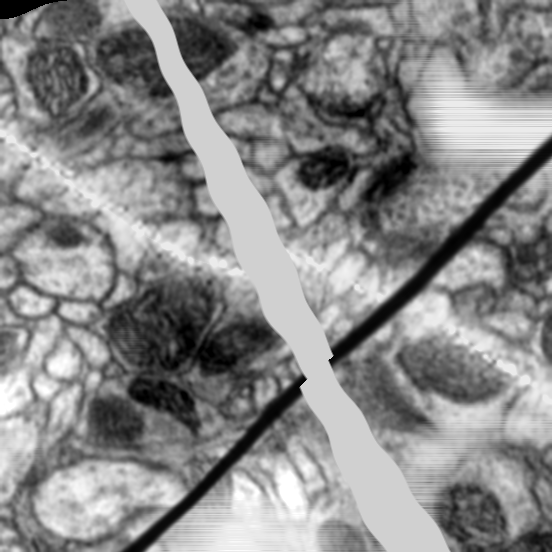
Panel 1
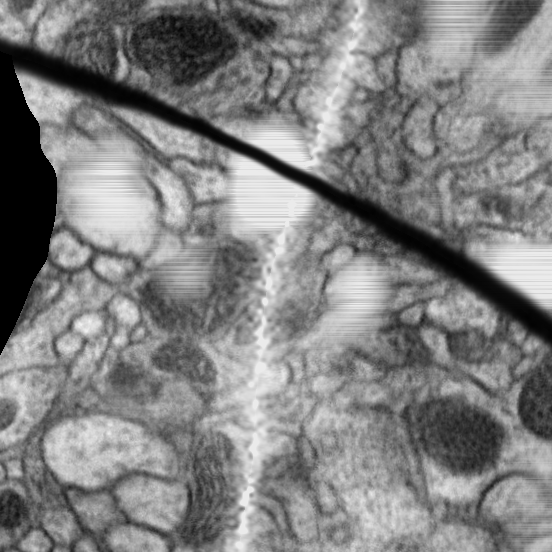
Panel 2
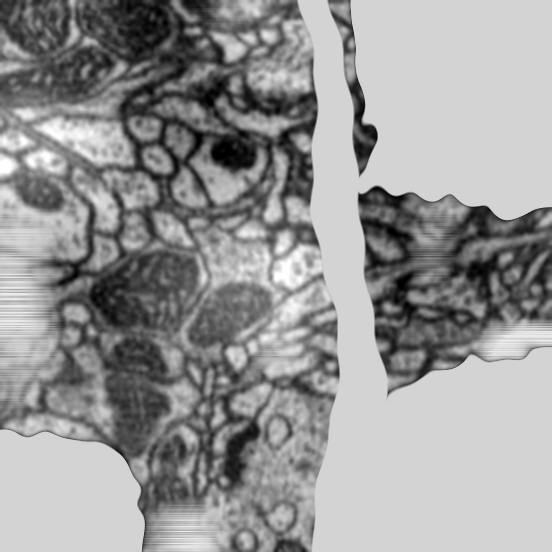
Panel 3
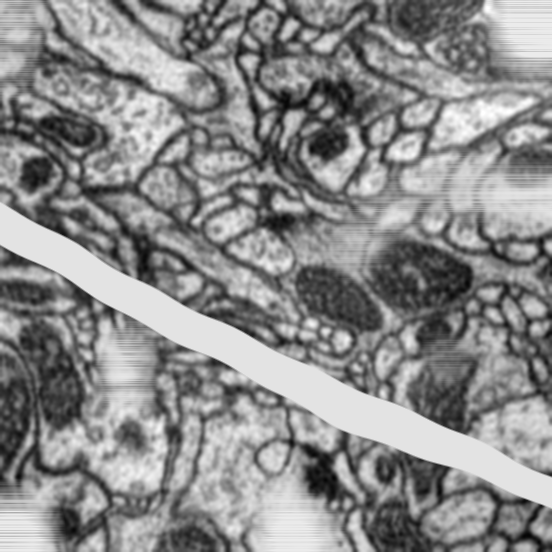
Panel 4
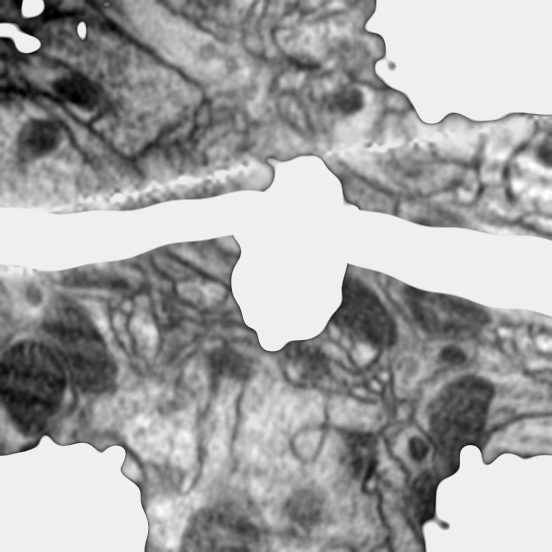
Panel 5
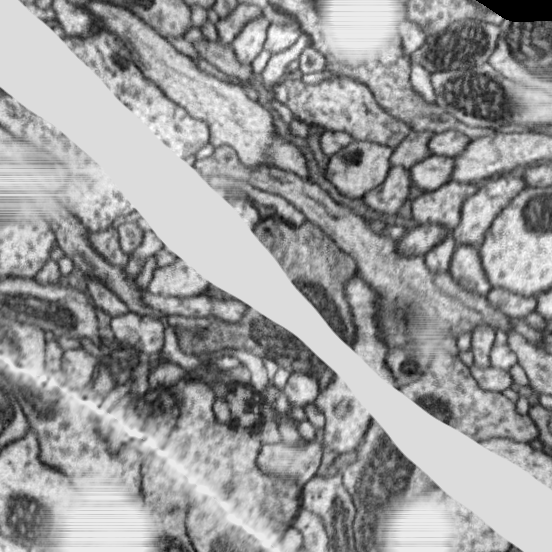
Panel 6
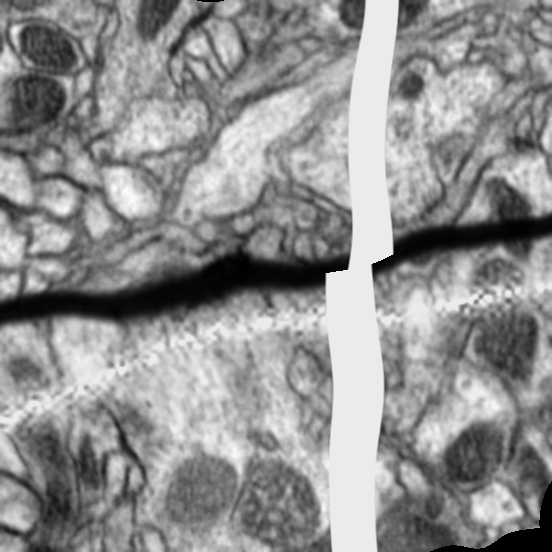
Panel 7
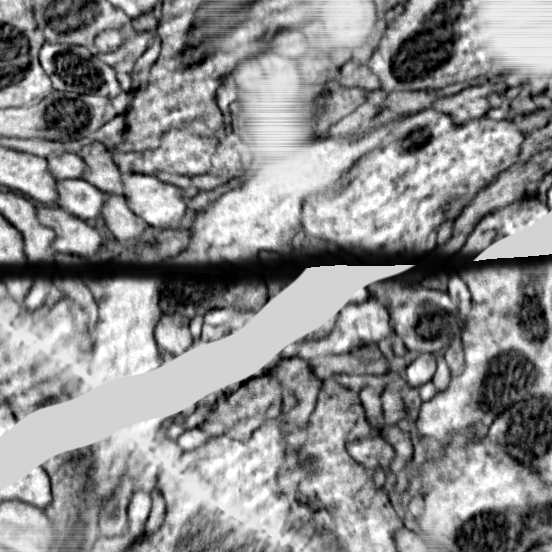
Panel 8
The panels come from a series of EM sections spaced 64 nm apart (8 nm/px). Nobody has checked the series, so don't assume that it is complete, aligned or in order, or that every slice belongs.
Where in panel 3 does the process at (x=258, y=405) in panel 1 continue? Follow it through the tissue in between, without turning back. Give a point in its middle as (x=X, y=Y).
(x=235, y=357)

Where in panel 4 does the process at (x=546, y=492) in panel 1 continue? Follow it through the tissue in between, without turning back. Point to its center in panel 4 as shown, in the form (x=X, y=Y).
(x=90, y=551)

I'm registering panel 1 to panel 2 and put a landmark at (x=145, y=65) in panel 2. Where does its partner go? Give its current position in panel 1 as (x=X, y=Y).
(x=116, y=79)

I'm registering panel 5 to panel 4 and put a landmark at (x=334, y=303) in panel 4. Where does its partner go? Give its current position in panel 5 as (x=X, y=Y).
(x=357, y=318)

